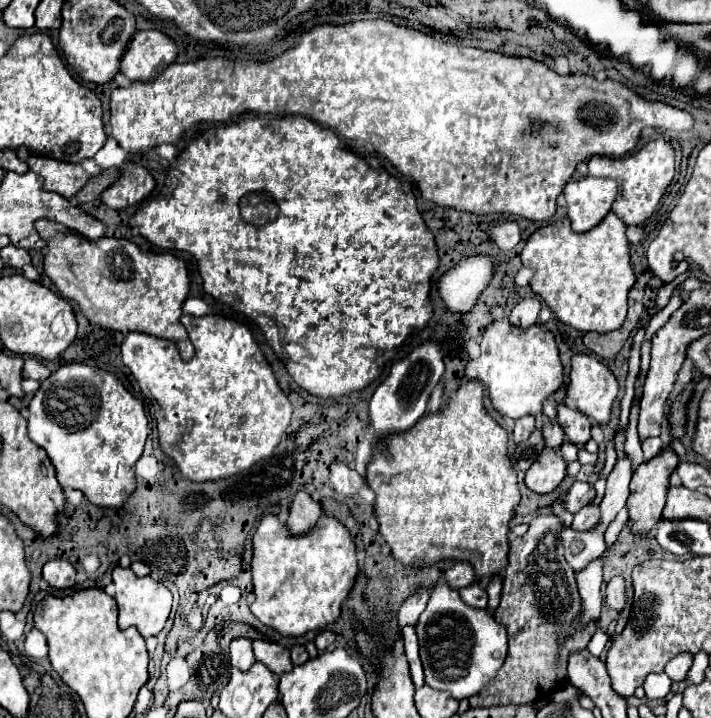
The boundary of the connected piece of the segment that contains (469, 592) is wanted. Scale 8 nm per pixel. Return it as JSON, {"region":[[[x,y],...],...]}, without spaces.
{"region":[[[479,582],[471,584],[467,588],[461,588],[459,592],[467,604],[471,604],[475,608],[487,608],[487,592],[483,586],[479,586]]]}

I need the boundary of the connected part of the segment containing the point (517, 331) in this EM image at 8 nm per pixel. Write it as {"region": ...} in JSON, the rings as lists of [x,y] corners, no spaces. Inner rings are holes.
{"region":[[[507,318],[491,322],[481,338],[481,356],[465,364],[465,376],[487,384],[493,408],[501,416],[521,418],[525,414],[541,414],[541,404],[563,384],[563,366],[555,338],[541,326],[517,328],[509,326]]]}

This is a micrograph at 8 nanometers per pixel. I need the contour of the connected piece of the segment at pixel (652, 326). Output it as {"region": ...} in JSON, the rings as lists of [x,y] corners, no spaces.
{"region":[[[675,288],[671,302],[669,302],[659,314],[655,314],[655,316],[651,318],[651,322],[649,322],[649,326],[647,326],[647,334],[645,334],[645,338],[653,336],[653,334],[655,334],[655,332],[669,320],[669,316],[671,316],[679,306],[681,306],[681,300],[679,300],[679,288]]]}

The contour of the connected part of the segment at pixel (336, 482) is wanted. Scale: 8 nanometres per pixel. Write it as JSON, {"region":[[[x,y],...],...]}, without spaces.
{"region":[[[333,462],[329,468],[331,468],[331,474],[329,474],[331,484],[339,494],[355,494],[359,488],[365,486],[363,478],[355,470],[347,468],[345,464]]]}

